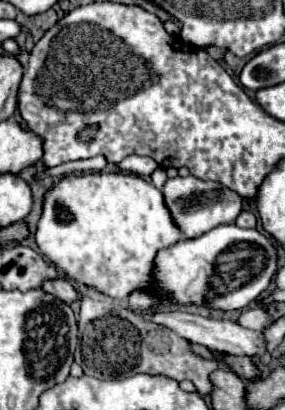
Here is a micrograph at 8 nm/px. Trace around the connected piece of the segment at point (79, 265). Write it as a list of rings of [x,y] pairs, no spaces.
[[[86,173],[64,175],[54,183],[42,205],[36,243],[42,255],[78,283],[124,299],[150,283],[154,253],[174,245],[182,233],[174,225],[162,193],[136,173]]]

